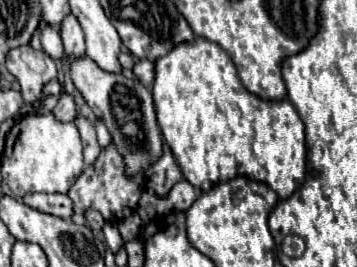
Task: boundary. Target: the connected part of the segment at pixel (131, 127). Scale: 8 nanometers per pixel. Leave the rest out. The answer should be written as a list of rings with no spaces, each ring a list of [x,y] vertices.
[[[39,24],[39,30],[41,30],[43,50],[53,60],[59,60],[59,62],[67,60],[69,62],[69,74],[71,74],[75,88],[81,92],[85,102],[93,108],[95,116],[107,124],[117,150],[125,158],[127,174],[147,170],[161,156],[161,144],[163,144],[163,138],[161,138],[161,132],[159,132],[159,126],[155,120],[151,90],[147,86],[143,86],[141,82],[133,82],[131,78],[125,78],[123,74],[121,76],[107,74],[87,56],[79,56],[79,60],[69,60],[63,50],[61,34],[55,32],[55,28],[51,28],[51,24]]]

